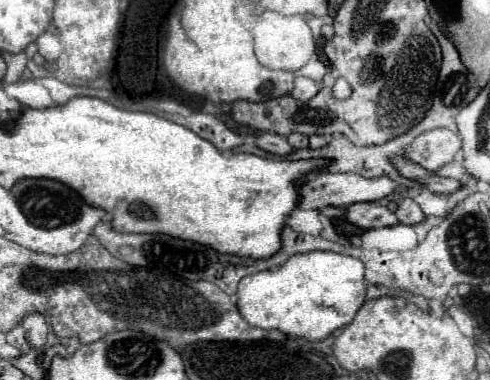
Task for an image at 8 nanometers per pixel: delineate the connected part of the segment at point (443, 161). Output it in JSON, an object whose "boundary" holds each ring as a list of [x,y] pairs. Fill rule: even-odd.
{"boundary":[[[434,128],[420,134],[404,150],[404,156],[430,172],[438,172],[442,166],[452,162],[460,146],[462,146],[462,140],[456,132],[448,128]]]}

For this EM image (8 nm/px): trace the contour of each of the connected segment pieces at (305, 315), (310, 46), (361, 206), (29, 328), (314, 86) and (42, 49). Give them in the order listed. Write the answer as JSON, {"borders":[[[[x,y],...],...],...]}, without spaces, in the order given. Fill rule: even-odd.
{"borders":[[[[334,252],[294,254],[280,268],[244,276],[236,296],[238,310],[250,326],[276,328],[288,336],[318,342],[350,324],[356,310],[364,304],[364,264],[358,258]]],[[[266,10],[258,16],[254,16],[252,32],[254,32],[254,40],[256,40],[256,46],[254,46],[256,58],[262,66],[266,66],[270,70],[296,72],[302,66],[306,66],[306,62],[310,60],[310,56],[316,50],[314,36],[302,16],[284,16],[284,14]]],[[[358,202],[346,208],[346,220],[358,228],[382,228],[396,226],[398,218],[386,206],[378,206],[376,202]]],[[[38,312],[34,314],[28,314],[24,320],[22,320],[22,326],[26,330],[26,338],[30,342],[30,346],[34,348],[40,348],[46,344],[46,334],[48,334],[48,324],[46,324],[46,318]]],[[[298,76],[296,82],[294,82],[292,96],[294,96],[296,100],[300,100],[300,102],[308,102],[308,100],[312,100],[318,92],[320,92],[320,84],[318,84],[318,82]]],[[[46,30],[38,40],[36,40],[38,52],[44,56],[44,60],[52,62],[58,60],[58,56],[62,54],[62,44],[58,40],[58,36],[54,34],[54,30]]]]}

